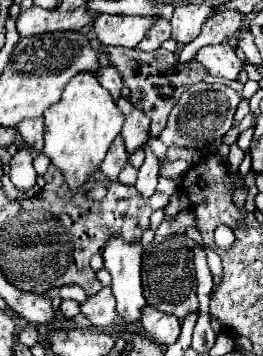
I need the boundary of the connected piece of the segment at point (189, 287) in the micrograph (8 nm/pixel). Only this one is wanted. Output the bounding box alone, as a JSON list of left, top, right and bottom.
[142,208,198,320]

